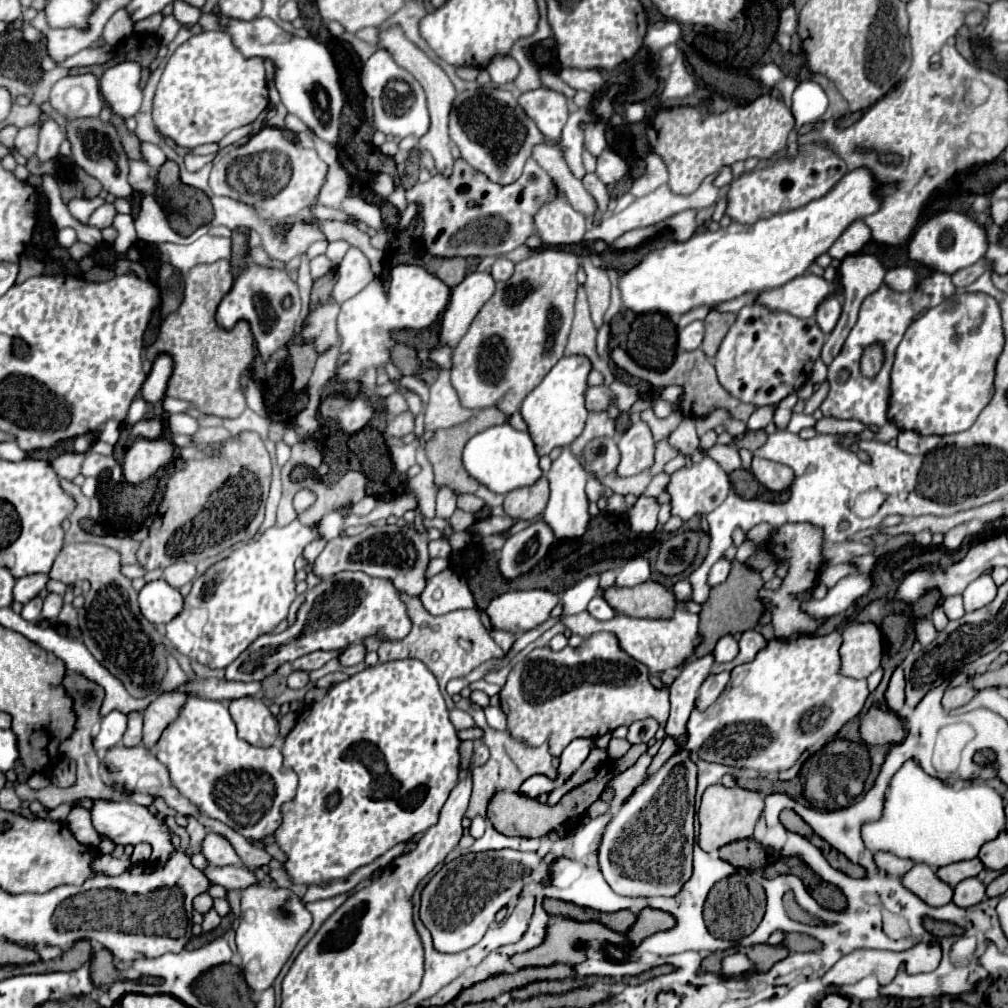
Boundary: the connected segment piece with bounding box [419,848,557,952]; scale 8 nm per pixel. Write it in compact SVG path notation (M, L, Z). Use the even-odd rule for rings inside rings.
M487 850L463 854L447 864L427 882L421 892L419 918L425 928L431 932L433 946L439 952L461 952L477 944L495 914L507 906L513 896L519 896L525 884L531 882L549 882L557 872L555 862L545 862L537 852L519 852L519 850Z

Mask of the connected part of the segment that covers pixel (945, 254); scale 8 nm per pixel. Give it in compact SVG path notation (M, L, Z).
M941 212L933 218L929 218L925 224L921 224L917 228L917 232L913 234L911 242L909 242L909 258L917 260L921 264L933 266L939 272L945 274L953 274L961 268L967 268L971 264L975 264L979 258L983 258L987 250L987 236L985 236L985 228L979 226L977 222L973 222L969 216L961 214L961 212Z

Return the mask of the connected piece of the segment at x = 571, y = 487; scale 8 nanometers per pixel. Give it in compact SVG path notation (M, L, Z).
M563 448L561 456L551 464L551 470L547 472L551 496L549 496L549 504L545 508L543 520L551 526L557 540L581 538L587 532L587 526L589 526L589 520L591 520L589 500L587 500L587 494L585 494L587 478L589 478L589 474L585 474L577 456L573 456L569 448Z

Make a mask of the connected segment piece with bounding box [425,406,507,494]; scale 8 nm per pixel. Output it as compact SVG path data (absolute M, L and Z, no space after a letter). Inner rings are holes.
M493 406L493 408L479 410L475 416L471 416L467 422L463 422L459 426L453 426L453 428L447 428L447 430L437 430L435 438L431 442L427 442L427 446L425 446L427 458L429 458L429 462L433 466L433 472L435 472L435 484L437 486L447 486L457 494L475 494L481 484L463 468L463 460L461 460L463 448L465 448L465 444L471 436L475 436L475 434L491 428L491 426L505 424L505 422L507 422L507 418L501 414L501 410L497 410Z

